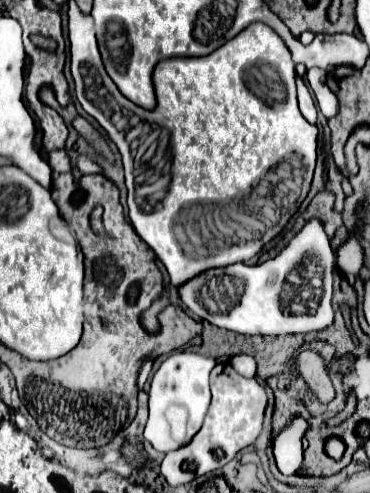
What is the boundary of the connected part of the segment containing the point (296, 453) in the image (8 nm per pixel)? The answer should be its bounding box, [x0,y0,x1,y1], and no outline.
[273,417,307,475]

